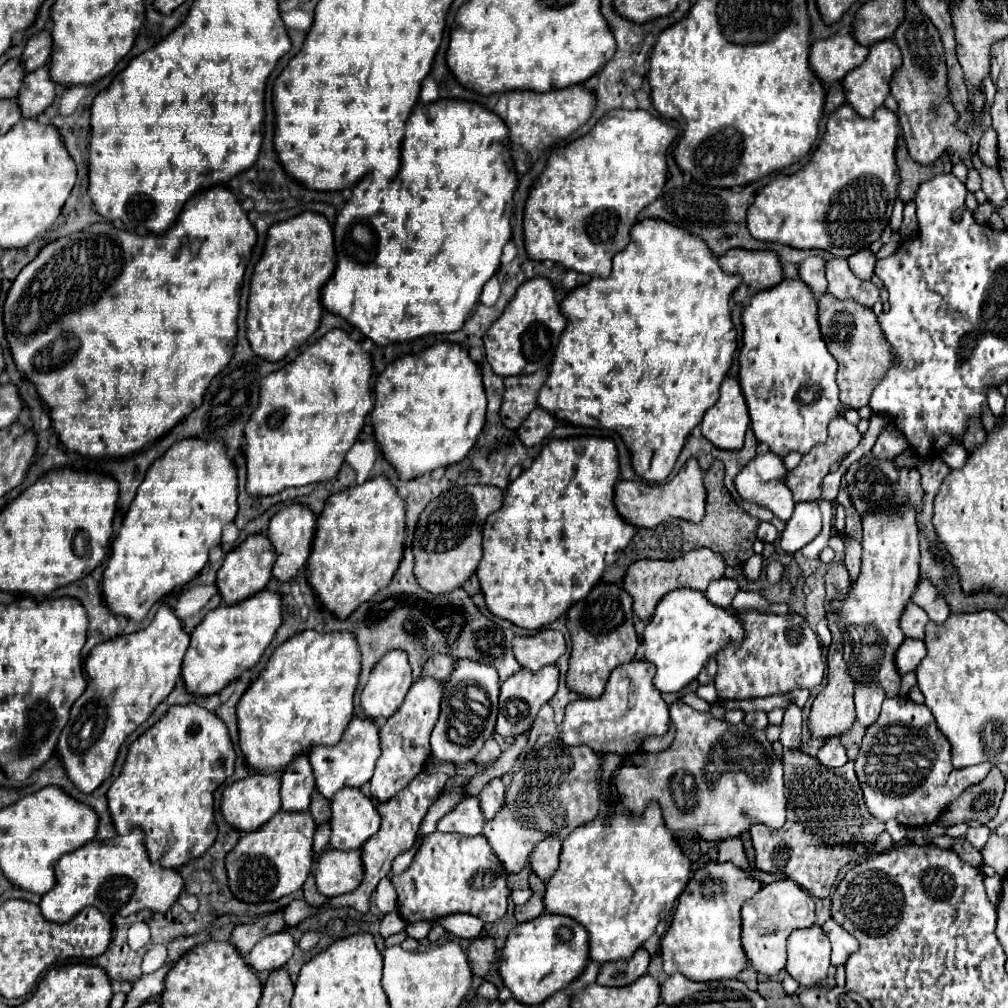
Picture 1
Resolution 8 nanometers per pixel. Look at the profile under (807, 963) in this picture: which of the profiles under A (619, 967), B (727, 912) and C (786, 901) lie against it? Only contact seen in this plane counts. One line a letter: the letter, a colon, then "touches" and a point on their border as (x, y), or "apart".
A: apart
B: apart
C: touches (787, 939)

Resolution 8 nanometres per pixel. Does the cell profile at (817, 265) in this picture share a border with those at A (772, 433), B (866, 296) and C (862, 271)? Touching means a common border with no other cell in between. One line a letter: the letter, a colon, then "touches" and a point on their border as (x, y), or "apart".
A: touches (808, 287)
B: touches (825, 275)
C: apart

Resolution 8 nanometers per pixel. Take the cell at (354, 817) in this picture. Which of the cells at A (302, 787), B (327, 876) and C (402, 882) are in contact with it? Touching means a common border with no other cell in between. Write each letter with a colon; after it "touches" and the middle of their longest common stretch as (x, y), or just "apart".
A: apart
B: touches (346, 850)
C: apart

